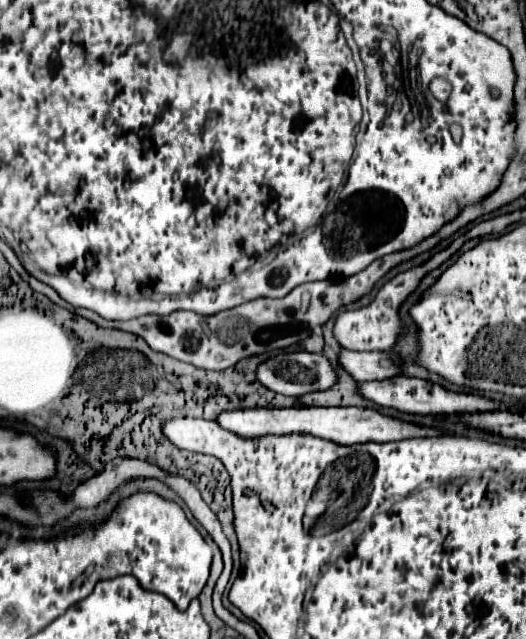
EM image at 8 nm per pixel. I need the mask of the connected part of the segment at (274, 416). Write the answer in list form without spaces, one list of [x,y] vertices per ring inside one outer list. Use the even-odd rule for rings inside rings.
[[[288,407],[288,409],[232,409],[216,415],[216,423],[244,439],[258,439],[264,435],[314,435],[326,441],[334,441],[338,445],[354,445],[354,443],[370,443],[370,441],[398,441],[408,437],[434,437],[440,435],[436,429],[424,429],[412,423],[404,423],[392,417],[386,417],[374,409],[358,409],[358,407]]]

